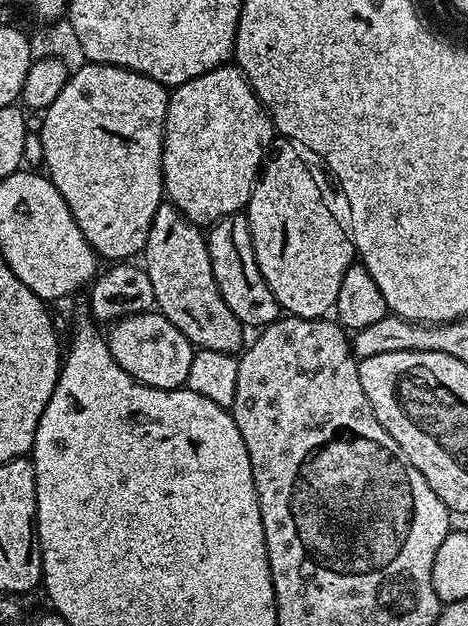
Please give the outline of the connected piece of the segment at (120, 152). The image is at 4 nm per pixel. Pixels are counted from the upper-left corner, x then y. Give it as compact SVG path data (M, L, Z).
M85 62L69 75L65 85L62 86L61 93L42 112L44 121L40 124L38 135L42 142L43 167L46 169L46 175L58 190L58 194L62 194L66 206L70 206L70 214L74 214L74 222L78 222L78 230L82 230L88 245L95 249L99 257L104 259L105 256L108 262L124 262L129 258L139 257L143 253L155 211L165 199L162 150L164 149L164 123L169 95L169 89L165 85L154 82L154 78L146 78L140 72L131 72L129 68L120 68L117 64Z

